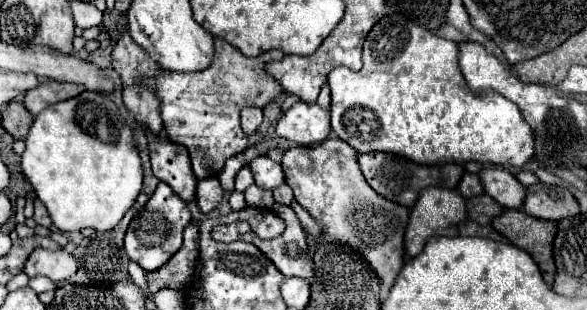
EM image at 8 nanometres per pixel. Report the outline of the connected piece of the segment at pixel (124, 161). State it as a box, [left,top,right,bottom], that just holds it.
[22,91,142,231]

